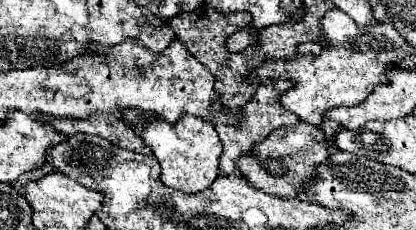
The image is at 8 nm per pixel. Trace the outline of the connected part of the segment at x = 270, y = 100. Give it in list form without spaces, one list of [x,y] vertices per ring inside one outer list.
[[[263,82],[257,86],[253,98],[241,106],[241,108],[235,108],[243,120],[241,120],[241,126],[229,126],[229,114],[233,114],[233,108],[227,108],[227,110],[221,110],[219,106],[213,108],[213,116],[215,116],[215,130],[219,134],[219,138],[223,140],[223,158],[221,158],[221,168],[225,174],[233,174],[235,172],[235,160],[241,156],[241,154],[249,154],[249,148],[255,144],[255,142],[261,142],[267,134],[271,134],[275,128],[279,126],[285,126],[285,124],[297,124],[299,118],[285,110],[281,104],[279,104],[279,96],[281,92],[285,92],[289,88],[289,82]]]

